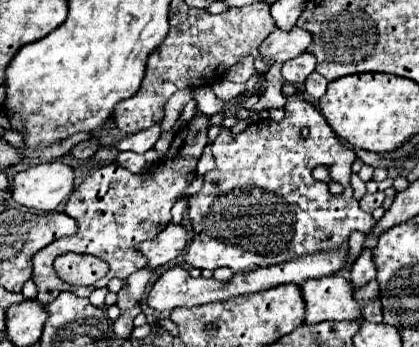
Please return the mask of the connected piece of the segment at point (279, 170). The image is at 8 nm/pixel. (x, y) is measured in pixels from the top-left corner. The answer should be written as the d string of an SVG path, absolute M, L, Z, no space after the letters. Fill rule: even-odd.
M293 95L285 103L285 117L275 123L273 119L261 119L251 123L237 137L231 137L229 129L221 129L213 143L213 157L217 167L205 173L205 183L197 195L189 199L189 219L193 225L193 239L185 253L185 263L197 269L219 269L229 267L233 273L251 273L259 267L287 263L303 255L315 255L323 251L335 251L349 241L353 231L367 235L375 219L365 213L353 197L349 183L351 165L357 159L355 153L345 147L339 137L331 131L323 115L301 95ZM301 129L309 129L309 137L301 139ZM325 165L329 169L331 181L345 187L343 195L333 197L325 181L315 181L313 169Z

